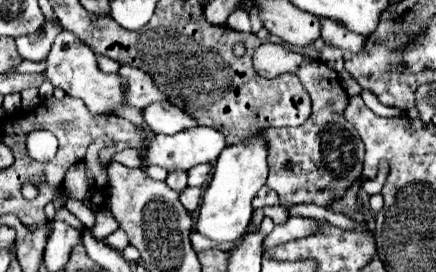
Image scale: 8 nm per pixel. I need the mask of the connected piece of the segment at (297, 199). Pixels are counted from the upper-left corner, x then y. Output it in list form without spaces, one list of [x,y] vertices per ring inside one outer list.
[[[262,44],[254,52],[254,70],[262,78],[272,78],[272,74],[294,72],[306,92],[312,98],[312,114],[298,128],[268,128],[264,132],[268,140],[268,166],[270,174],[266,186],[280,196],[282,206],[296,204],[316,204],[330,206],[334,200],[340,200],[346,190],[362,176],[364,162],[364,144],[344,118],[344,108],[348,104],[348,94],[344,92],[338,72],[328,68],[324,62],[302,60],[300,54],[288,52],[280,44]]]

